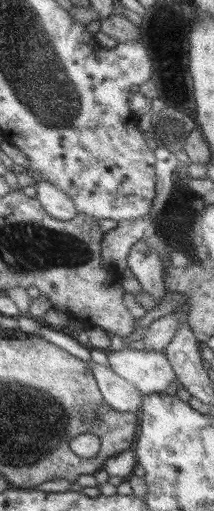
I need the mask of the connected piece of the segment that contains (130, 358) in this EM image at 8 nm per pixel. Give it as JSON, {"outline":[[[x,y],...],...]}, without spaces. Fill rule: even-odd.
{"outline":[[[124,346],[106,354],[108,367],[133,385],[142,395],[164,392],[176,381],[168,359],[163,352],[132,349]]]}

